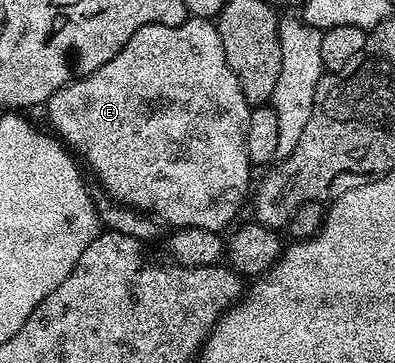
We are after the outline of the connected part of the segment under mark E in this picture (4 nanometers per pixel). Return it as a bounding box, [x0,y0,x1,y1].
[46,17,254,232]

